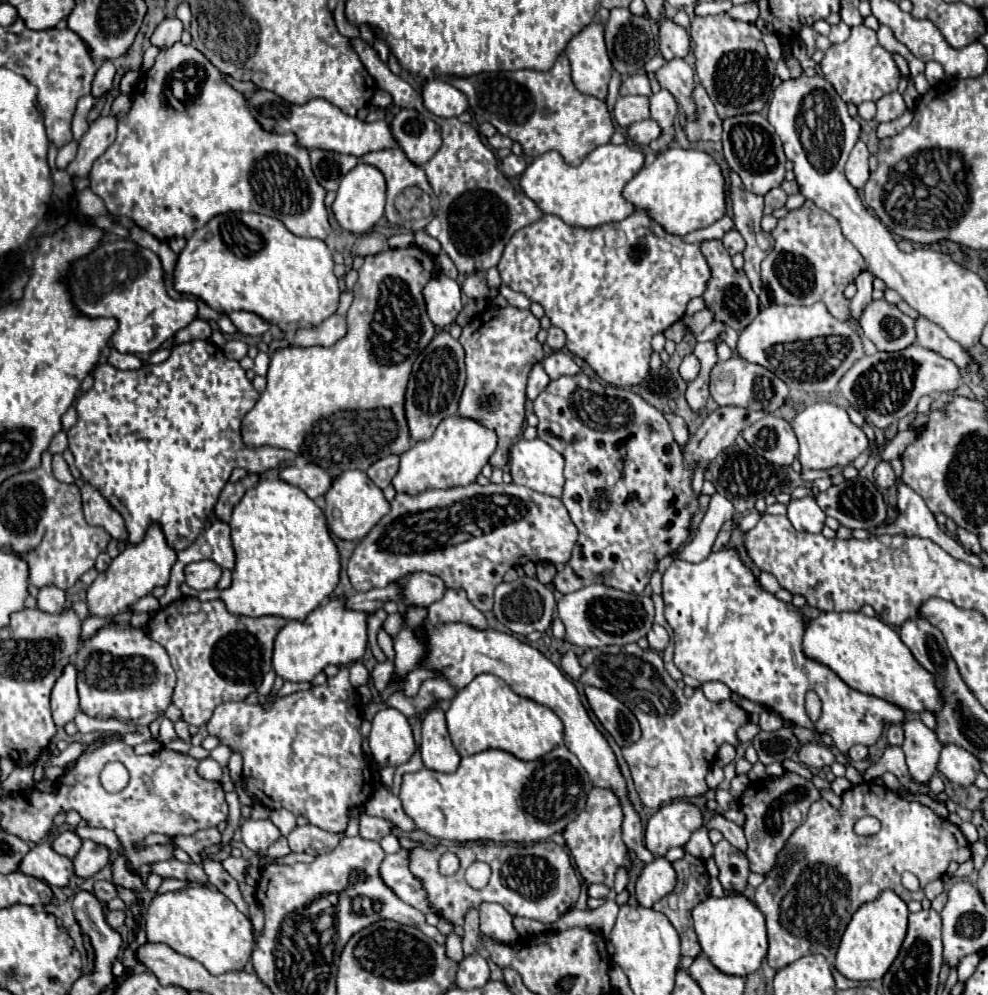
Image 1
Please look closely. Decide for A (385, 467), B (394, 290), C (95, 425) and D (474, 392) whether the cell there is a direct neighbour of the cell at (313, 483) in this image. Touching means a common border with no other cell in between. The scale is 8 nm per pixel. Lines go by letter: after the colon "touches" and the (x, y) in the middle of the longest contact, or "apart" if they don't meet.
A: apart
B: touches (316, 464)
C: touches (285, 466)
D: apart

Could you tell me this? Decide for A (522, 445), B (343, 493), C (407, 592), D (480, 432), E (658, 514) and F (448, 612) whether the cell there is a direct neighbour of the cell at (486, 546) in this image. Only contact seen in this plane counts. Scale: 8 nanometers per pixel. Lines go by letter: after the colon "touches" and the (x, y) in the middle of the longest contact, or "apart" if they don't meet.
A: touches (535, 490)
B: touches (377, 523)
C: touches (426, 572)
D: touches (435, 488)
E: touches (574, 524)
F: touches (468, 598)

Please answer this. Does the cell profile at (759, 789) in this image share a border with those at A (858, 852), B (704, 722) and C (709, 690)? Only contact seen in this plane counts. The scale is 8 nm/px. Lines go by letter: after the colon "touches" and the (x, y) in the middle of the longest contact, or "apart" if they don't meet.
A: touches (791, 834)
B: apart
C: apart

